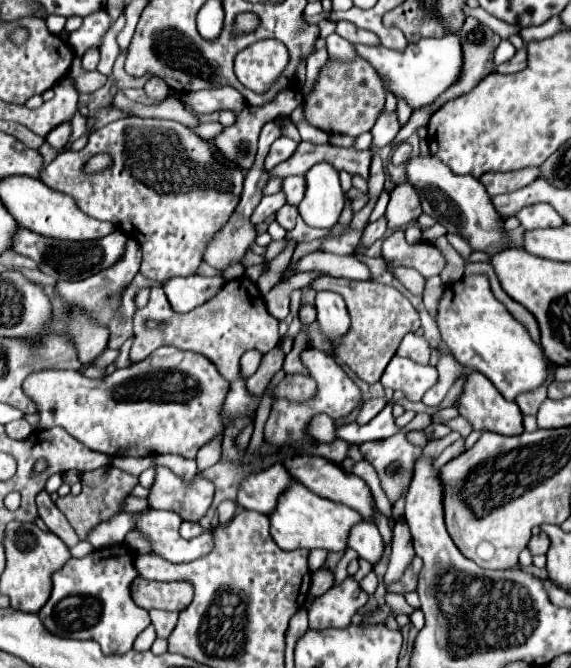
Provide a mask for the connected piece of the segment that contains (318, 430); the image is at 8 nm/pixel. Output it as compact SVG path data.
M317 415L309 423L309 433L319 439L321 443L333 443L335 437L335 423L327 415Z

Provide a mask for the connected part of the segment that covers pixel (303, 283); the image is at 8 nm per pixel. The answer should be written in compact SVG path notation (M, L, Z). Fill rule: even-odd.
M305 271L305 273L297 273L289 279L281 279L263 299L265 299L265 305L269 309L269 313L275 317L275 319L285 319L289 313L287 313L287 303L289 303L289 295L295 291L295 289L301 289L301 287L307 287L315 277L319 277L323 273L317 273L317 271Z

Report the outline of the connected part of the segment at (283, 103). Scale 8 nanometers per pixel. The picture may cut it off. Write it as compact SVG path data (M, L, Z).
M291 88L291 89L283 89L281 93L279 93L279 97L277 97L277 101L271 101L271 103L267 103L267 105L263 105L263 107L251 107L247 105L241 113L236 115L237 121L217 139L215 139L215 145L217 145L217 149L227 157L227 160L235 163L239 169L249 170L254 162L255 155L257 153L257 137L259 137L261 127L267 123L267 121L271 121L271 119L275 119L275 117L279 117L279 115L291 115L291 111L297 107L297 105L301 105L303 103L303 95Z

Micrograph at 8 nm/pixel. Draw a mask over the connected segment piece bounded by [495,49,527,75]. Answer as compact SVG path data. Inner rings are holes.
M521 49L521 51L517 51L515 53L515 57L511 59L511 61L507 61L507 63L503 63L503 65L499 65L495 71L497 73L519 73L523 67L527 67L527 51L525 49Z

